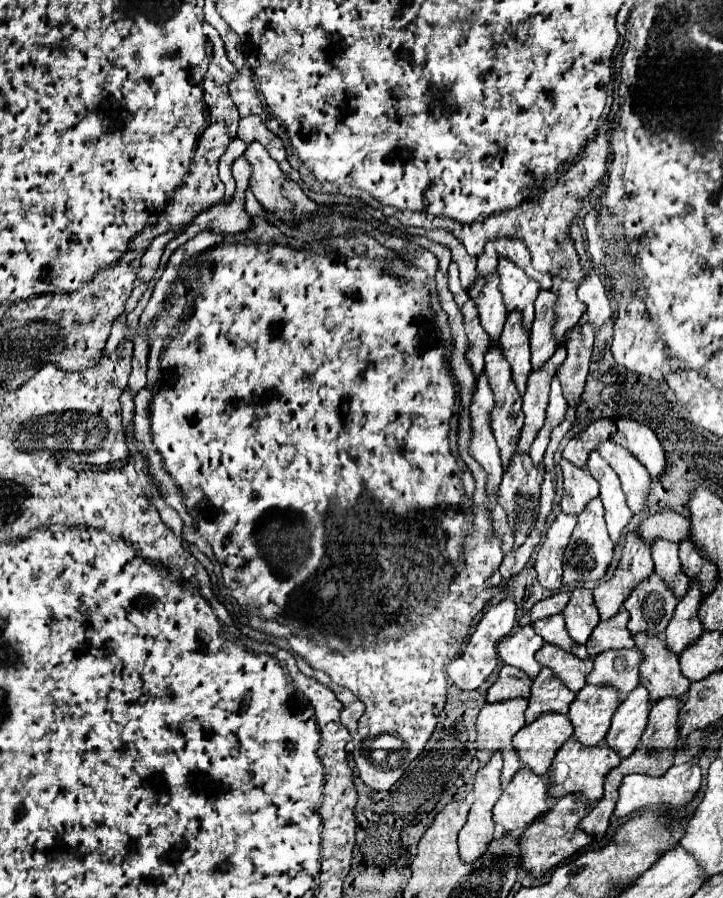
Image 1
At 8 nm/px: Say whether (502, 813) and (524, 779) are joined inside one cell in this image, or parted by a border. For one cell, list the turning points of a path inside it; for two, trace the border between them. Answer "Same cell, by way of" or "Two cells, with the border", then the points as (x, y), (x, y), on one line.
Same cell, by way of (519, 797)

